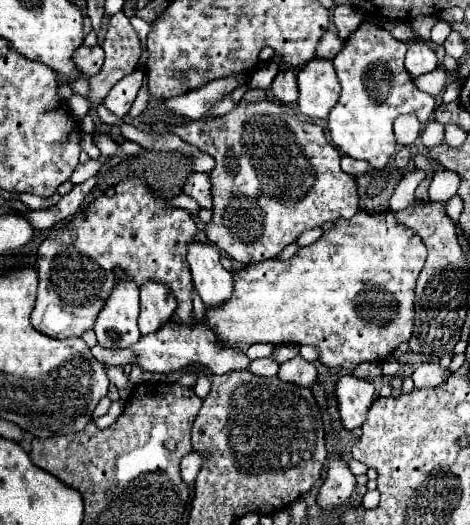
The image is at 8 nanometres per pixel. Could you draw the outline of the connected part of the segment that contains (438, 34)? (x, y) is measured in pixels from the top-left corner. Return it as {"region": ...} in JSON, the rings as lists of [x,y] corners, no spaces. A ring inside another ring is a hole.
{"region":[[[438,20],[436,22],[436,26],[432,28],[432,32],[430,32],[430,38],[436,42],[436,44],[444,44],[444,40],[446,40],[446,36],[452,32],[452,28],[450,28],[450,24],[448,22],[442,22],[442,20]]]}

